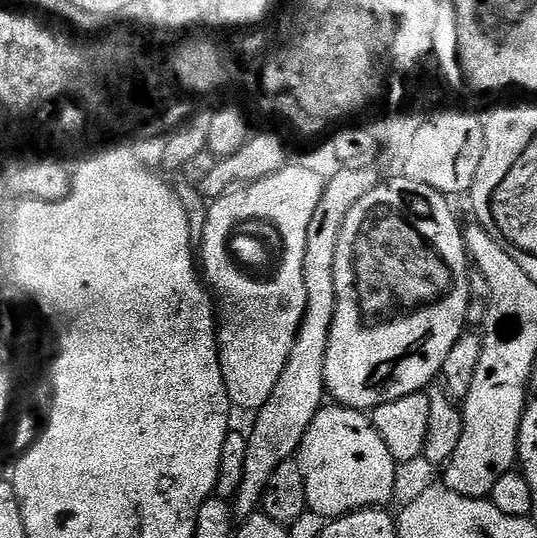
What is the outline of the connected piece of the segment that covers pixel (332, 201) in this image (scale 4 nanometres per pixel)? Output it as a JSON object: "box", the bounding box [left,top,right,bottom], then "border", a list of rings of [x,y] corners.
{"box":[231,166,379,518],"border":[[[345,166],[341,170],[342,172],[326,179],[323,198],[319,198],[319,206],[315,206],[315,214],[307,230],[307,255],[303,258],[303,276],[307,282],[307,310],[303,314],[295,346],[291,346],[287,366],[283,366],[283,374],[279,374],[279,383],[275,385],[271,398],[267,398],[264,406],[257,409],[252,417],[253,429],[248,429],[247,432],[247,459],[243,465],[243,482],[239,482],[237,495],[231,501],[234,513],[241,518],[258,511],[263,490],[267,490],[267,482],[271,482],[271,474],[275,474],[275,470],[279,470],[283,462],[298,455],[311,422],[315,422],[315,414],[319,414],[327,400],[325,359],[329,327],[337,309],[335,250],[339,246],[339,234],[351,206],[355,206],[359,198],[363,198],[379,183],[373,166]]]}

